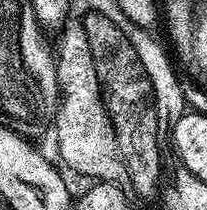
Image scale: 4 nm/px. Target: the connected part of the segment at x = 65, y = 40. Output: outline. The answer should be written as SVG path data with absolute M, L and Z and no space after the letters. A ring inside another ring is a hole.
M68 16L60 26L60 33L55 40L55 68L60 90L65 91L60 100L60 109L53 124L54 134L57 133L59 151L62 161L73 171L98 182L115 183L123 192L130 194L131 182L128 171L118 154L115 145L115 132L110 119L103 107L105 93L99 87L94 72L91 49L84 32L79 31L79 23ZM82 73L81 90L73 89L67 92L69 80Z

